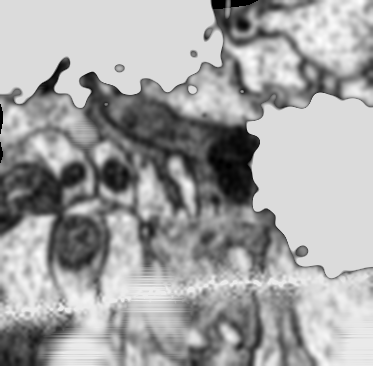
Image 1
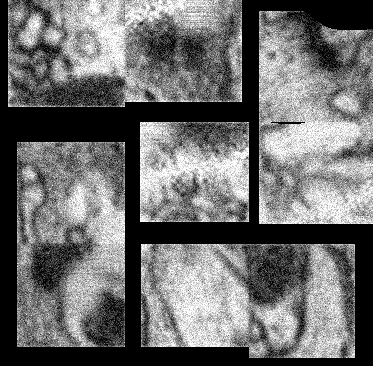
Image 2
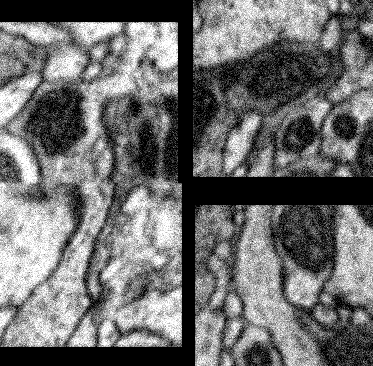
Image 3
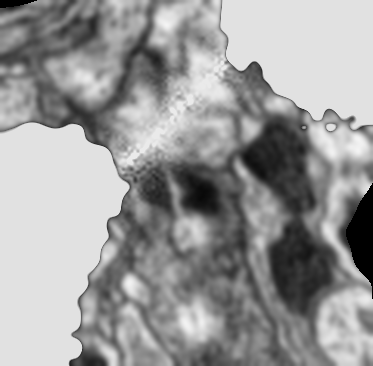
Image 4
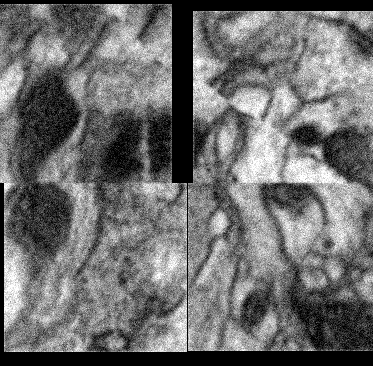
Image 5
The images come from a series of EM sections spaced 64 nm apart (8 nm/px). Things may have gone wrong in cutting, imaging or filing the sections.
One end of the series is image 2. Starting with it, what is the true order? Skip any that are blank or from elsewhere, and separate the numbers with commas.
2, 3, 1, 5, 4

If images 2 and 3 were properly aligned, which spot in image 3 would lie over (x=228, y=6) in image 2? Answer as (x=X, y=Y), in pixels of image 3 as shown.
(x=115, y=117)

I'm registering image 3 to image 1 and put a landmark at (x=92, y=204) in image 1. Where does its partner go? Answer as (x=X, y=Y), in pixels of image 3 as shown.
(x=322, y=157)

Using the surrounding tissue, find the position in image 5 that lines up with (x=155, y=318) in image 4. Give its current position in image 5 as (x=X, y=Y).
(x=197, y=254)

